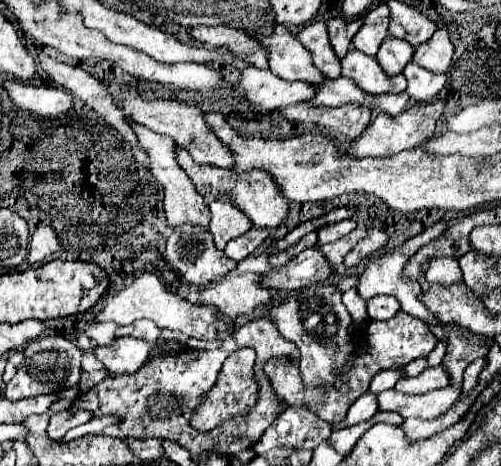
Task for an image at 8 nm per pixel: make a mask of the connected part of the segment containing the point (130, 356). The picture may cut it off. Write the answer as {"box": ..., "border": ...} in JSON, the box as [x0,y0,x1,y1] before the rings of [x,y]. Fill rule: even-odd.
{"box":[95,337,153,375],"border":[[[119,337],[115,345],[97,347],[95,357],[103,363],[103,367],[113,375],[135,373],[151,355],[153,345],[145,339],[135,337]]]}

